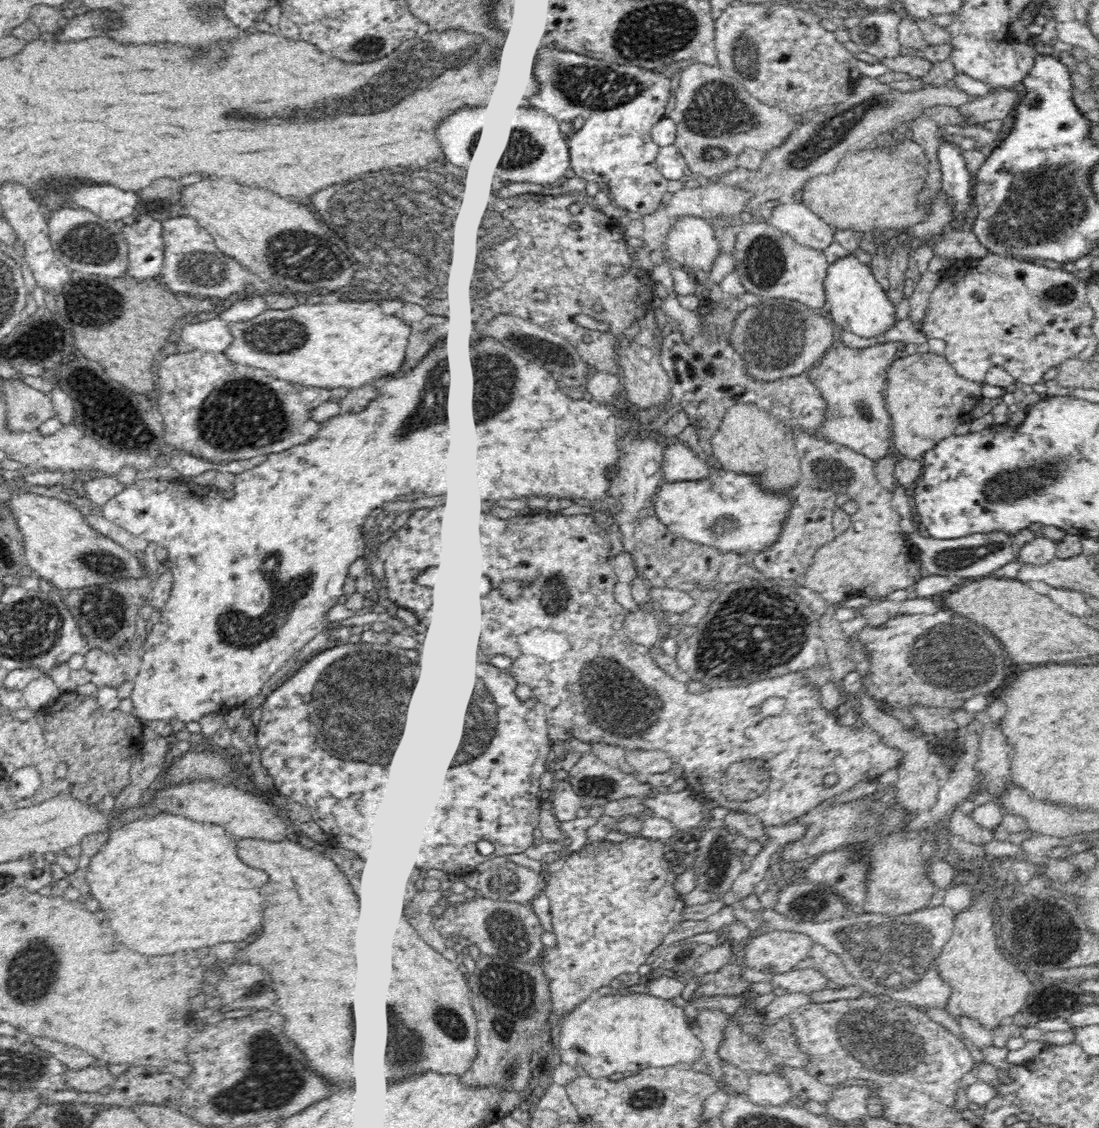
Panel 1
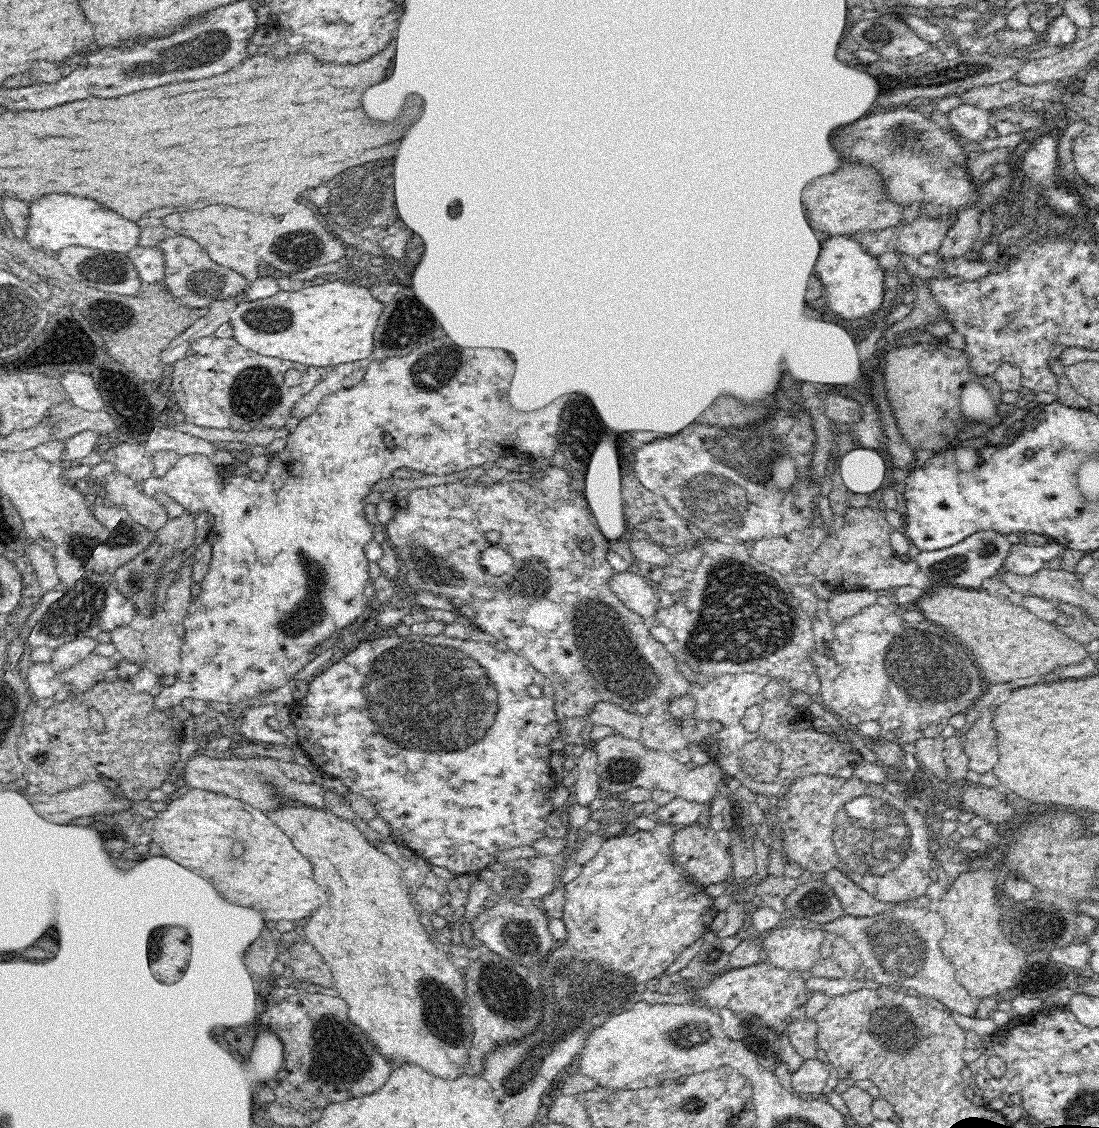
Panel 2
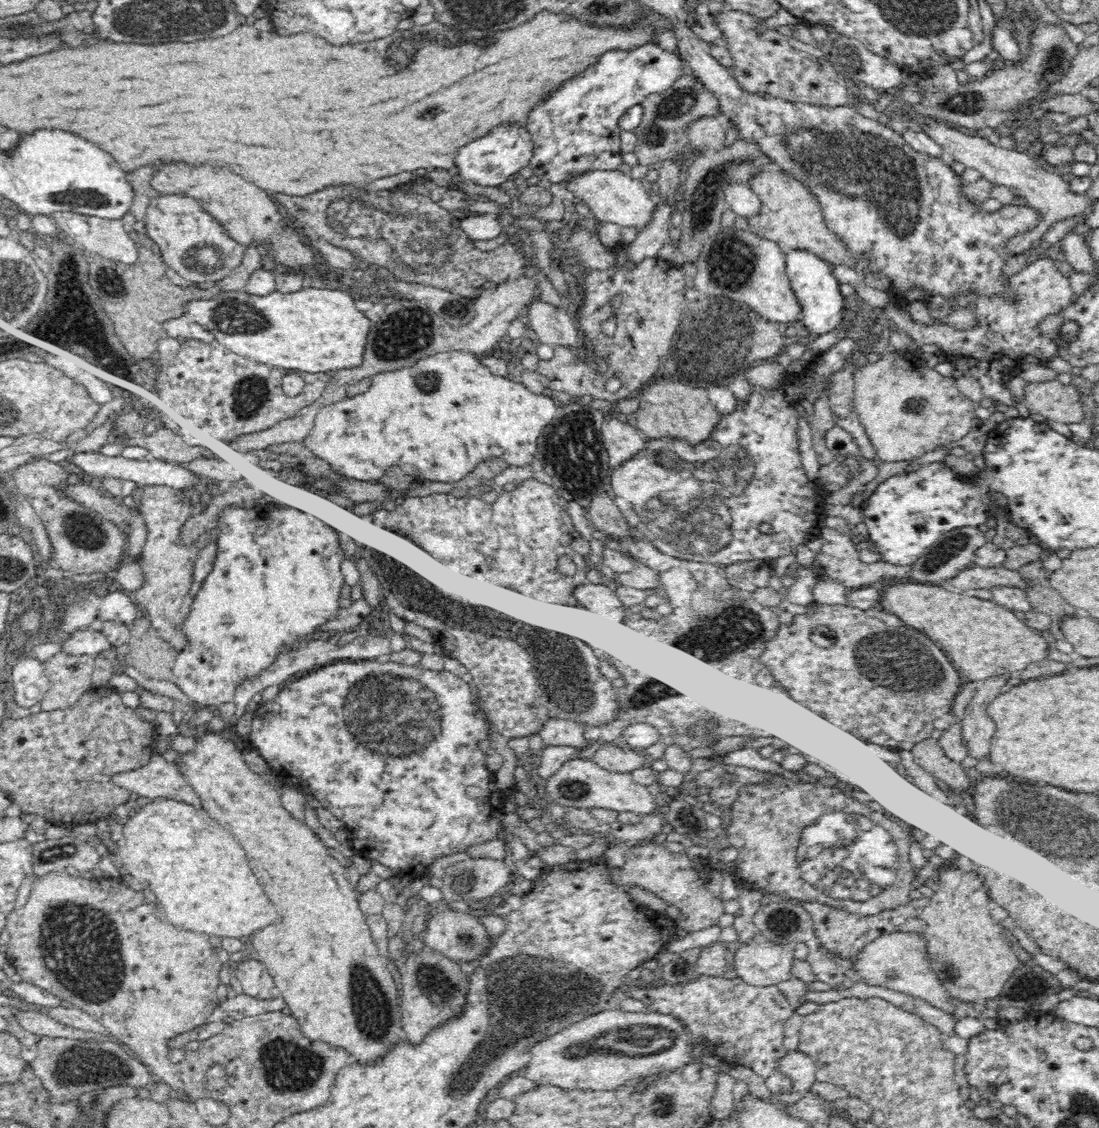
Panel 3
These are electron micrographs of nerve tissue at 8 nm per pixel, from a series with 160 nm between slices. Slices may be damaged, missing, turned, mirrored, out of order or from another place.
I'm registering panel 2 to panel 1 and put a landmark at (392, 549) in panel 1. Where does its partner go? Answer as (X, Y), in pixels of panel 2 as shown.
(413, 532)

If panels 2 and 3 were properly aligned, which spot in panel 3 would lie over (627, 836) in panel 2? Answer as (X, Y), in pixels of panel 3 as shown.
(584, 853)

